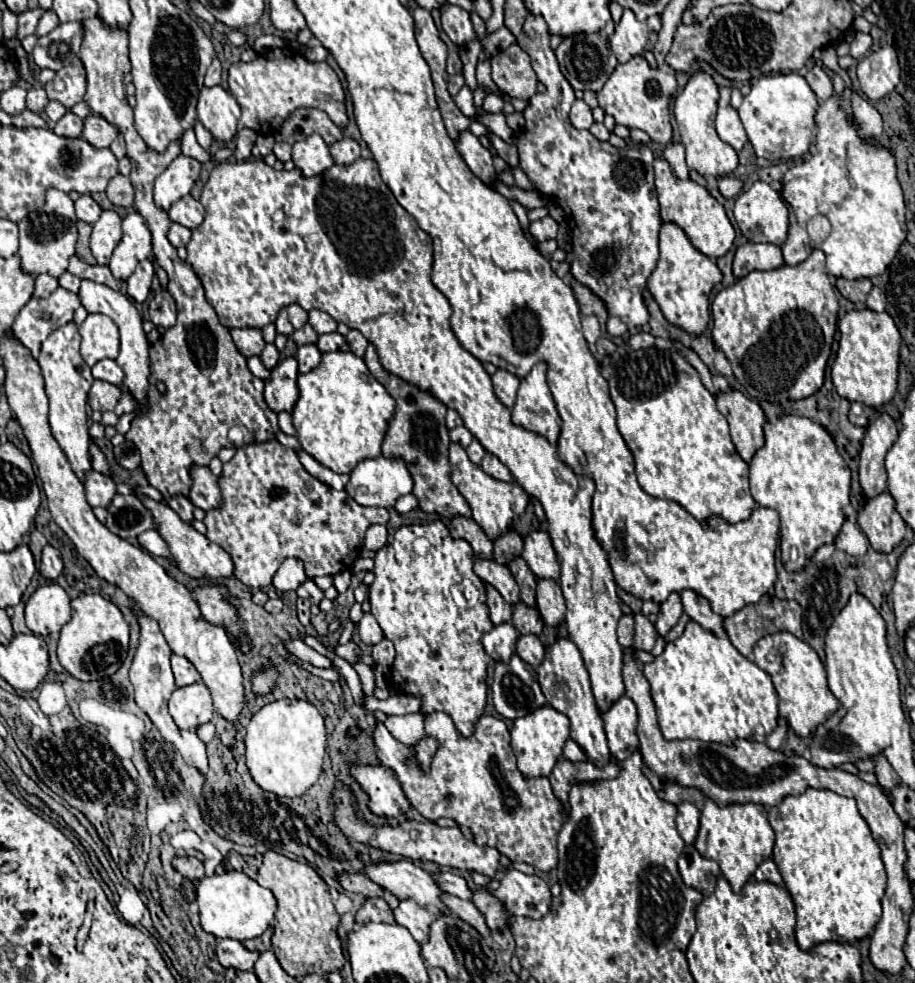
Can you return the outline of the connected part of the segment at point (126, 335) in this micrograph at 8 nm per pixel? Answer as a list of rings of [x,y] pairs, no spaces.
[[[83,280],[81,282],[81,290],[79,290],[79,298],[81,298],[81,304],[85,306],[85,310],[87,312],[93,312],[93,314],[105,314],[105,316],[109,316],[113,322],[115,322],[115,326],[119,328],[119,332],[121,332],[121,352],[119,352],[119,356],[117,356],[117,364],[121,366],[121,370],[125,372],[125,380],[123,380],[123,386],[135,396],[135,400],[137,400],[137,406],[141,406],[141,410],[135,410],[135,412],[131,412],[131,414],[123,414],[121,418],[119,418],[119,424],[117,424],[117,432],[119,434],[127,434],[127,430],[129,430],[129,424],[131,424],[131,420],[135,418],[135,414],[137,412],[143,412],[147,406],[147,376],[149,376],[149,356],[147,356],[147,352],[149,352],[149,342],[147,342],[147,336],[145,336],[145,332],[143,332],[143,328],[141,328],[141,314],[137,312],[137,308],[135,308],[135,304],[127,298],[127,296],[123,296],[121,292],[115,292],[115,290],[111,290],[109,286],[103,286],[103,284],[95,284],[95,282],[91,282],[91,280]]]

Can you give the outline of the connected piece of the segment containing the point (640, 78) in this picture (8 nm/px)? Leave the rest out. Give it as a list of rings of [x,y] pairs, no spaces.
[[[643,56],[631,58],[625,64],[619,64],[601,92],[597,92],[599,106],[615,118],[617,124],[627,128],[639,128],[651,136],[653,142],[667,144],[671,142],[671,122],[669,122],[669,100],[677,88],[675,76],[665,74],[661,70],[649,68]]]

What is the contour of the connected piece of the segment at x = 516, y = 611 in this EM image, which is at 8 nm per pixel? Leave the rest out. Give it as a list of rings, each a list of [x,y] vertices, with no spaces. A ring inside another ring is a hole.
[[[517,602],[517,606],[513,606],[511,624],[517,628],[519,634],[541,634],[543,618],[537,608],[527,606],[525,602]]]

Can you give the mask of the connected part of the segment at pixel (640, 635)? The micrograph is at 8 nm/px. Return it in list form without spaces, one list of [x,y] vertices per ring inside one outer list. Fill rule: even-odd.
[[[635,614],[635,648],[637,650],[647,650],[651,652],[657,640],[657,630],[655,626],[649,622],[647,616],[643,614]]]

